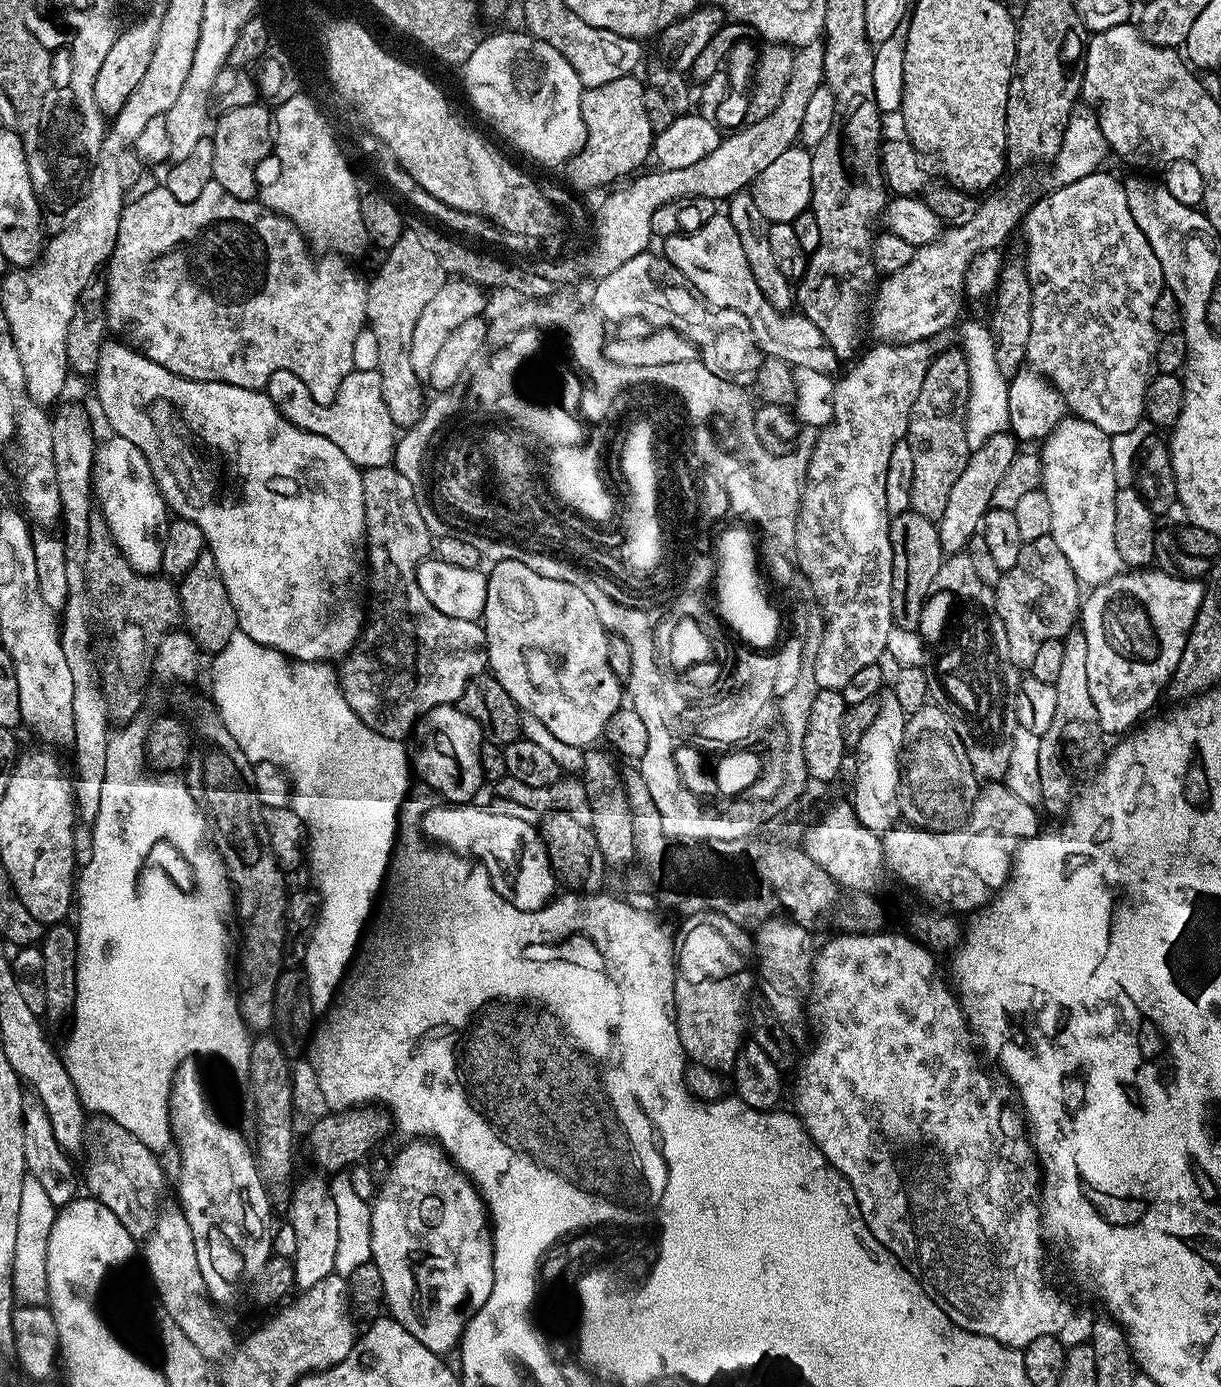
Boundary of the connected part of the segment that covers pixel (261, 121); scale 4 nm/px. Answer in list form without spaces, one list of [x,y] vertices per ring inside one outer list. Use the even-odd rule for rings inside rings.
[[[257,102],[237,109],[227,109],[216,124],[216,133],[210,139],[214,146],[213,181],[226,194],[239,200],[256,200],[258,196],[258,179],[256,180],[256,163],[269,159],[270,145],[274,140],[274,120],[269,109]]]

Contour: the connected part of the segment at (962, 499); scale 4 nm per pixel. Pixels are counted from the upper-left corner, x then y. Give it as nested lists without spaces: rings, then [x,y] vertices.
[[[1005,430],[992,436],[984,445],[969,455],[966,470],[962,470],[958,482],[954,482],[953,488],[950,489],[950,502],[946,502],[946,510],[938,521],[940,541],[945,553],[963,553],[968,543],[972,541],[972,537],[981,531],[984,516],[988,513],[994,498],[994,490],[998,482],[1002,482],[1006,470],[1010,470],[1017,454],[1018,441],[1011,431]]]

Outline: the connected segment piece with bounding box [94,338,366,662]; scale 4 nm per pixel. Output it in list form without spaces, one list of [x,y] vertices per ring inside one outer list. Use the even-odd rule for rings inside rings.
[[[105,339],[102,354],[98,354],[98,370],[94,377],[96,396],[100,399],[100,408],[108,419],[111,431],[115,435],[126,438],[126,442],[134,442],[138,450],[150,462],[150,470],[154,474],[156,484],[164,503],[179,519],[194,522],[198,530],[202,530],[207,551],[214,554],[214,562],[218,562],[218,574],[222,574],[222,582],[226,582],[226,590],[230,594],[230,602],[236,608],[236,623],[239,631],[246,633],[254,642],[262,646],[270,646],[294,660],[306,662],[340,662],[355,648],[365,623],[365,613],[360,612],[360,604],[356,599],[360,596],[362,586],[362,553],[365,551],[364,531],[364,478],[361,469],[356,467],[330,438],[319,436],[287,420],[276,403],[268,397],[267,391],[254,388],[243,388],[222,382],[209,380],[188,380],[185,376],[166,370],[166,366],[158,366],[141,352],[134,351],[127,344],[115,339]]]

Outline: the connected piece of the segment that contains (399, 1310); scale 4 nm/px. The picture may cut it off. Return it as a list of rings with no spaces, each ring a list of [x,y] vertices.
[[[412,1138],[408,1144],[392,1160],[392,1165],[388,1168],[388,1173],[384,1176],[384,1184],[379,1185],[378,1191],[370,1204],[370,1231],[368,1241],[372,1244],[371,1261],[378,1266],[378,1271],[382,1274],[384,1283],[384,1300],[386,1308],[388,1306],[391,1319],[397,1320],[426,1350],[448,1354],[448,1351],[455,1349],[460,1343],[460,1338],[464,1334],[466,1317],[475,1316],[476,1312],[483,1307],[490,1298],[490,1290],[494,1290],[494,1270],[492,1269],[492,1234],[490,1231],[490,1216],[484,1206],[484,1201],[480,1199],[480,1193],[476,1191],[476,1185],[456,1167],[448,1158],[447,1152],[439,1144],[428,1138]]]

